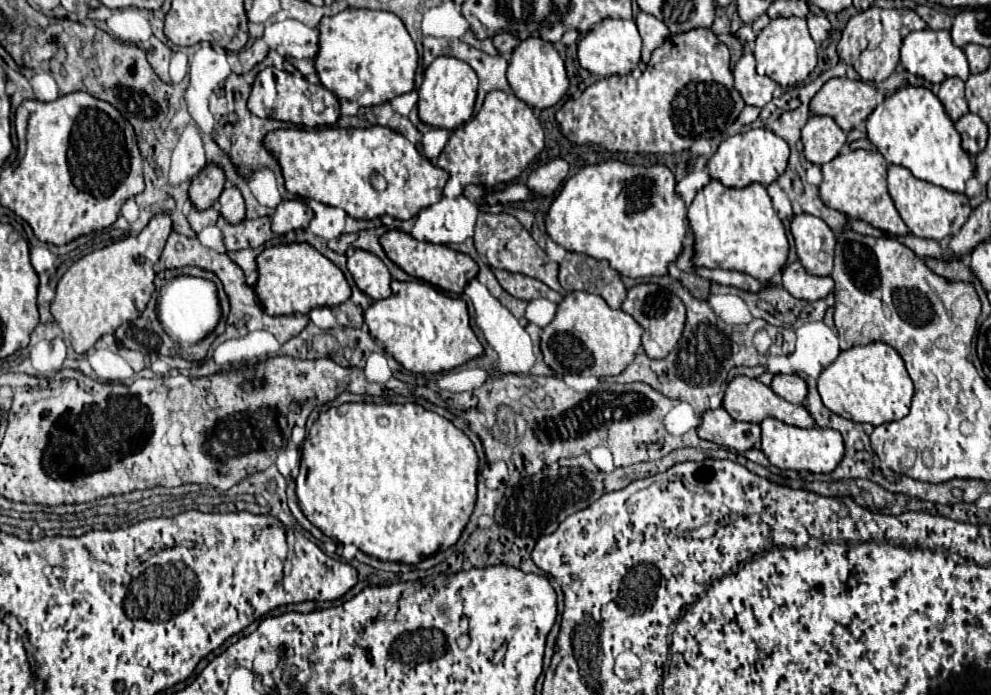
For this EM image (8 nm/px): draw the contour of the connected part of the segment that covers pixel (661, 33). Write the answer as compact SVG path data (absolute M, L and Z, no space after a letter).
M638 12L636 26L638 26L638 32L640 32L642 42L644 42L644 46L642 46L642 62L648 62L650 54L660 44L664 44L664 40L670 36L670 32L668 32L668 26L662 20L656 20L652 14L646 14L646 12Z

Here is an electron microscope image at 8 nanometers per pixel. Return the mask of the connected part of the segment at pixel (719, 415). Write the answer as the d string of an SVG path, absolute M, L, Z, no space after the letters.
M724 408L706 410L698 436L708 442L716 442L736 452L746 452L760 442L760 426L750 422L736 422Z

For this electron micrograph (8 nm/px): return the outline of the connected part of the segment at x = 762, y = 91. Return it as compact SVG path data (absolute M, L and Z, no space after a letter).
M748 52L734 66L734 86L746 104L766 106L772 100L776 82L756 72L756 58Z

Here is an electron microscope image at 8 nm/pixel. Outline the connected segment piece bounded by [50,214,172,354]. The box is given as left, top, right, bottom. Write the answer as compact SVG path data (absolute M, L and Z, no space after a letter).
M156 214L138 236L128 236L102 250L94 250L66 270L56 286L50 312L78 354L88 352L100 336L114 334L120 324L132 322L142 314L156 290L154 264L170 232L172 218L168 214Z

